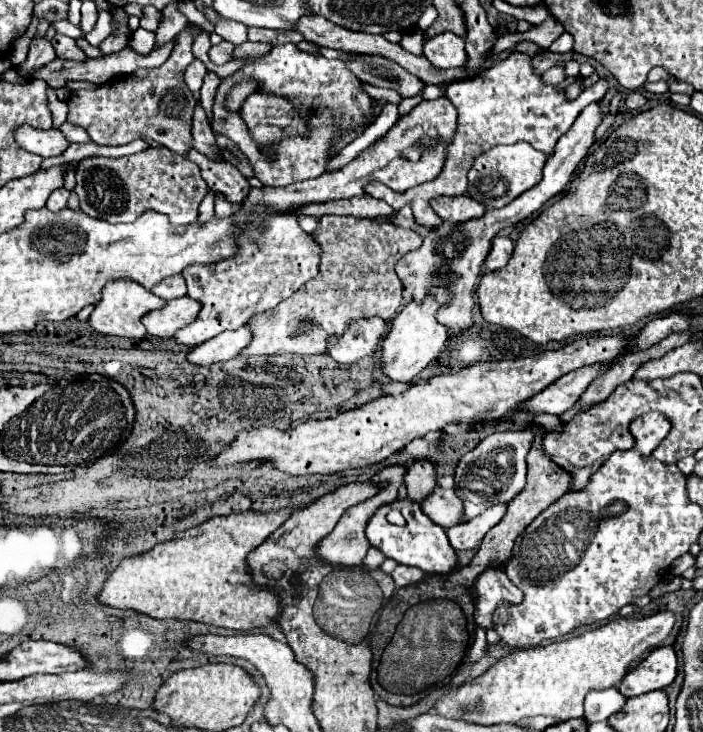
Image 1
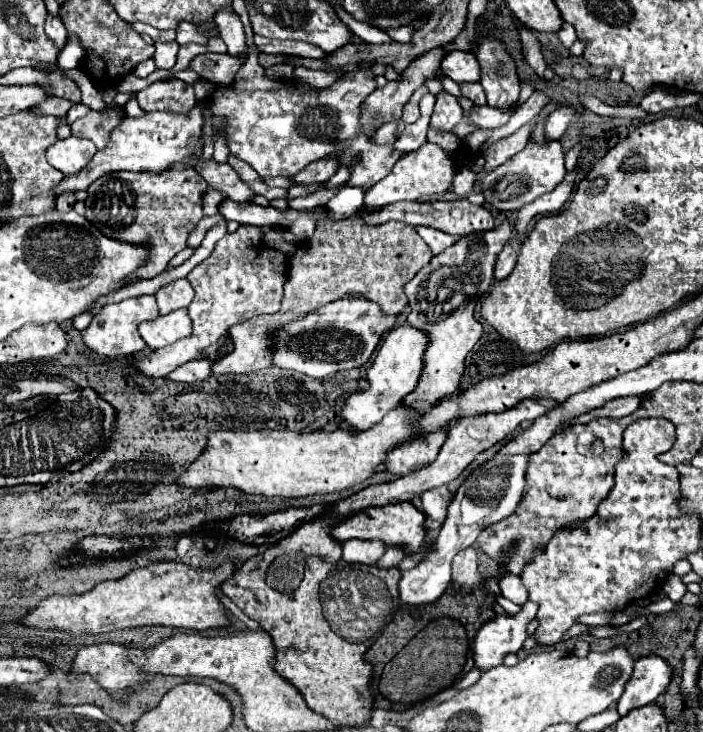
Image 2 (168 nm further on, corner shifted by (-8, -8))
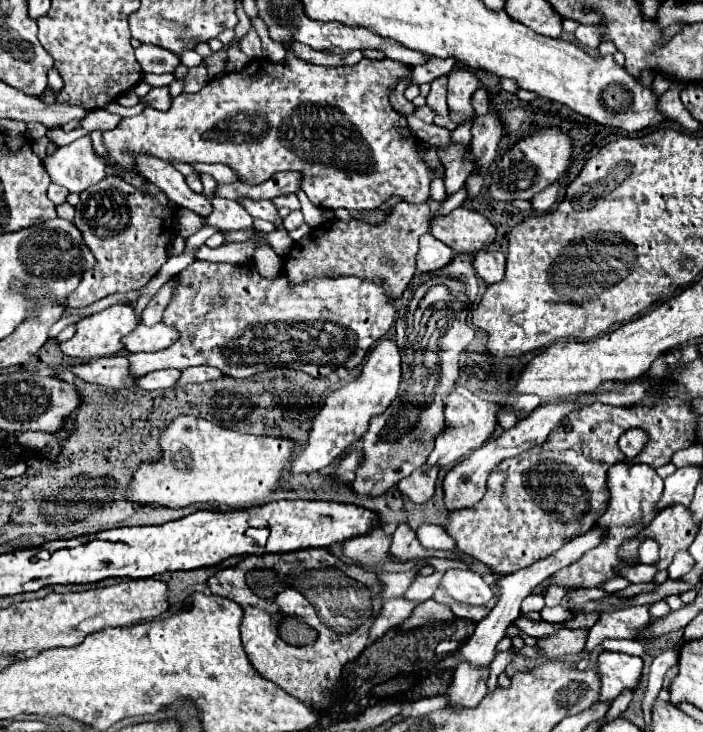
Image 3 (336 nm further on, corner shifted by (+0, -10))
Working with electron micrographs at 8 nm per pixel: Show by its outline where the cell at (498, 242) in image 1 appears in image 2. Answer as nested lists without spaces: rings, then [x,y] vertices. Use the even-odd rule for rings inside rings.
[[[504,245],[502,253],[498,255],[498,261],[496,261],[494,277],[496,277],[496,279],[506,279],[506,277],[514,271],[516,259],[518,259],[518,253],[514,251],[514,247],[512,247],[512,245]]]

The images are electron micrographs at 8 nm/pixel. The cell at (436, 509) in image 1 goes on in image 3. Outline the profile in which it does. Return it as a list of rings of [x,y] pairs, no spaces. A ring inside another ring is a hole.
[[[422,465],[410,477],[398,483],[402,495],[406,495],[414,503],[426,503],[434,495],[434,485],[438,477],[438,467]]]

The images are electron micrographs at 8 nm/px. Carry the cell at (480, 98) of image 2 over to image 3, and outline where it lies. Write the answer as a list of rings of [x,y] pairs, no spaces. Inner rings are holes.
[[[480,87],[474,97],[472,97],[472,107],[476,111],[476,115],[486,115],[490,111],[490,101],[488,101],[488,93]]]

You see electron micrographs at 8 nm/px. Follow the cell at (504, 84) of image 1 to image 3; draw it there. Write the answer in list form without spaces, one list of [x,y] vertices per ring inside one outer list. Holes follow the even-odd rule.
[[[430,233],[420,237],[420,251],[416,255],[416,271],[418,273],[430,273],[446,267],[454,257],[454,251],[440,243],[436,237]]]

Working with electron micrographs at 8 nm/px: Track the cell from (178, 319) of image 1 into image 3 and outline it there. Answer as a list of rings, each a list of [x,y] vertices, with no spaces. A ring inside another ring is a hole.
[[[140,323],[134,331],[124,335],[124,347],[130,353],[140,351],[160,351],[170,347],[178,339],[178,331],[172,327],[166,327],[164,323],[156,323],[154,327],[146,327]]]

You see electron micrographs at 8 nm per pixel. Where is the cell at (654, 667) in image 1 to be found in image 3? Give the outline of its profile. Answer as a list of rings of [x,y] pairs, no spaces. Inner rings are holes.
[[[602,651],[596,661],[600,673],[600,701],[616,699],[624,689],[634,689],[642,673],[642,659],[626,653]]]

